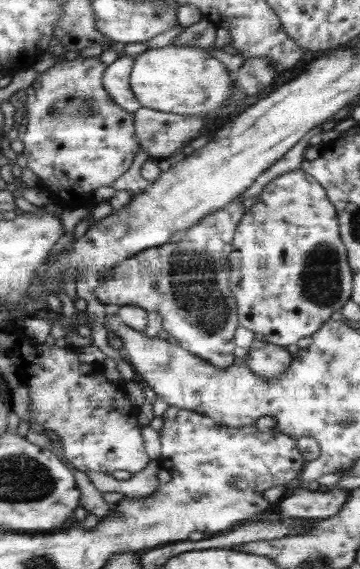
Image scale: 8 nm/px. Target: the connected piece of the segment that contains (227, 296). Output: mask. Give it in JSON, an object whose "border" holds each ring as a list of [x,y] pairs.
{"border":[[[235,199],[206,216],[184,231],[180,241],[148,248],[118,264],[102,282],[92,282],[96,298],[110,308],[134,304],[156,312],[163,318],[163,328],[182,348],[216,367],[234,364],[233,336],[239,326],[236,301],[229,287],[229,257],[233,250],[233,234],[246,212],[242,202]]]}

